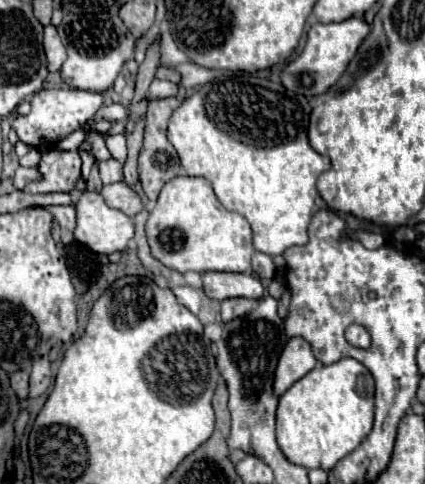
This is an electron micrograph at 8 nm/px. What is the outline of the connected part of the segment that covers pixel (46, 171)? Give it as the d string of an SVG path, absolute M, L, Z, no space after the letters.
M52 151L42 155L40 171L44 175L42 181L28 183L24 187L26 193L56 193L56 191L72 191L78 177L80 177L80 155L58 151L52 155Z

